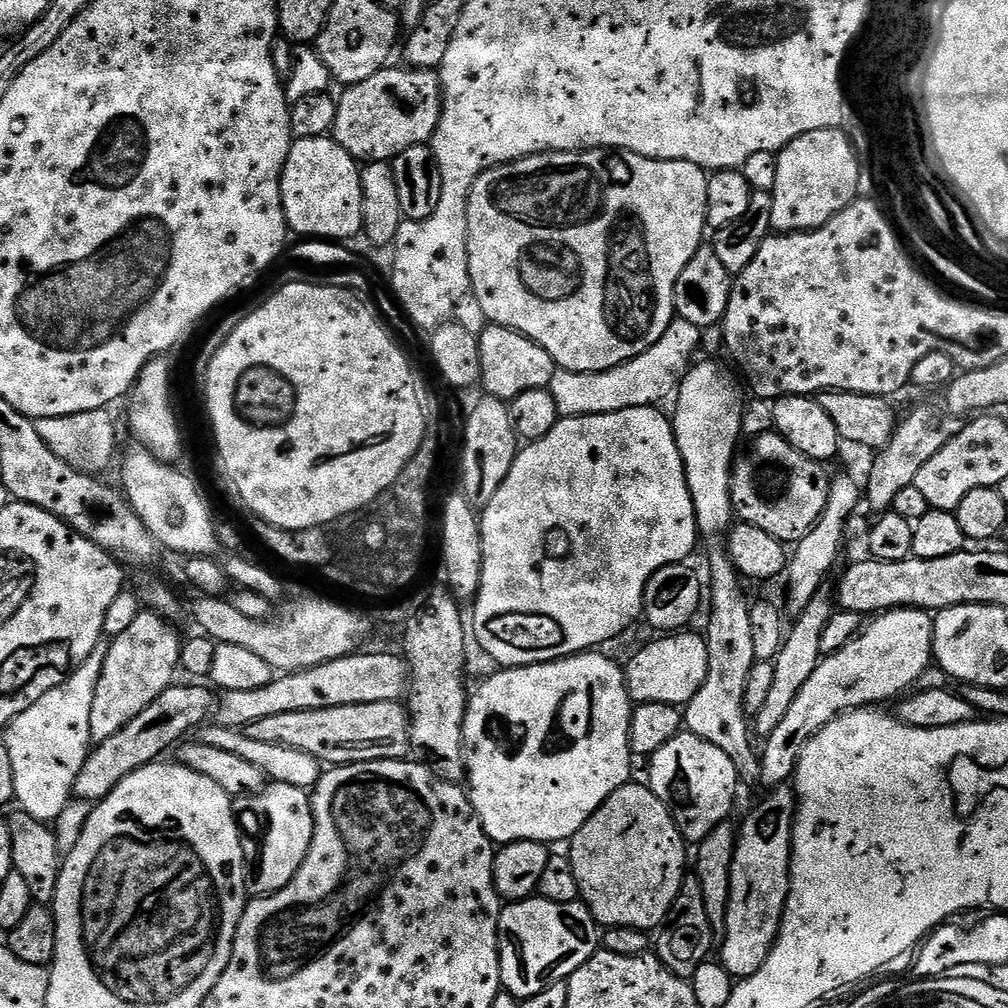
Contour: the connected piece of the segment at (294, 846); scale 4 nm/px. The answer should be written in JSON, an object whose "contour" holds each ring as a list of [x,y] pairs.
{"contour":[[[268,782],[262,791],[239,797],[234,807],[240,823],[247,891],[258,897],[282,890],[302,866],[314,838],[311,795],[298,786]]]}

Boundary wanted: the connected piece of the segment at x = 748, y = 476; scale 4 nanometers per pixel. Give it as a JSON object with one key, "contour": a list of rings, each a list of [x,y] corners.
{"contour":[[[775,430],[751,437],[747,443],[737,451],[732,461],[732,511],[743,523],[766,530],[766,534],[785,545],[795,545],[796,541],[810,534],[824,512],[830,483],[830,476],[824,473],[825,465],[821,461],[806,458],[802,450],[794,450],[794,446],[790,446],[790,442],[782,439]]]}

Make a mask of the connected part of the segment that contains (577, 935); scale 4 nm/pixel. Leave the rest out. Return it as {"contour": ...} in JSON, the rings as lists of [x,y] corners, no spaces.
{"contour":[[[539,898],[517,900],[501,911],[498,922],[500,983],[517,1001],[530,998],[546,986],[567,981],[578,966],[601,947],[602,932],[592,912],[582,902],[559,904]]]}

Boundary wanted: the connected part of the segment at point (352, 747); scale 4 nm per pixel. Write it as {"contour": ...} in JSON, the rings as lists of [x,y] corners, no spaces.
{"contour":[[[374,702],[358,706],[338,706],[326,710],[294,710],[294,714],[274,714],[270,718],[262,718],[251,723],[244,731],[248,738],[258,742],[274,742],[282,746],[290,746],[294,750],[306,750],[306,754],[314,754],[325,765],[361,764],[371,760],[402,760],[409,755],[408,713],[403,703]]]}

